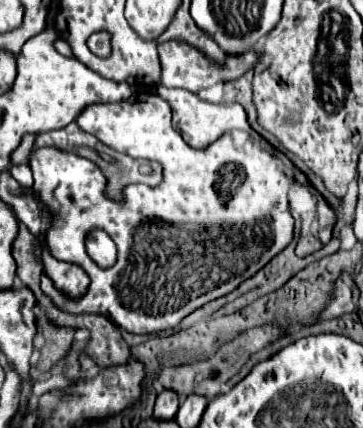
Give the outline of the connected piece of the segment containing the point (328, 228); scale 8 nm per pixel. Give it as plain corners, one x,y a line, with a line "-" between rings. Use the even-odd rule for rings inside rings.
316,193
318,201
316,201
316,215
318,215
318,239
322,245
326,245
330,241
332,235
332,225
334,225
334,213
328,207
328,203

